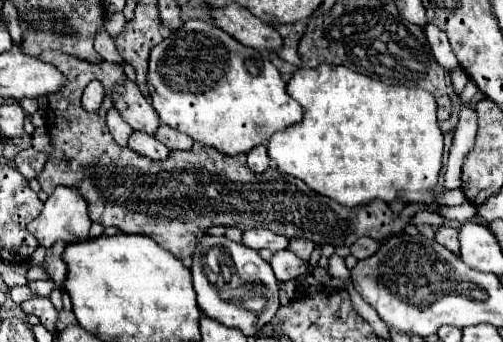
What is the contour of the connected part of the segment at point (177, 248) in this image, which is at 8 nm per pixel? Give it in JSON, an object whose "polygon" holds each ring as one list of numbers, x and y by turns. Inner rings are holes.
{"polygon":[[43,51,39,55,39,61,43,63,51,63,55,65,67,79,67,83,63,85,63,91,57,91,55,95,47,95,49,99,49,111,47,117,51,117,51,135,53,135,53,155,47,159,45,169,39,173,39,185,45,193,51,193,57,185,69,185,77,191,81,191,85,195,85,201,89,203,89,217,97,223,101,223,103,227,117,227,123,233,141,233,141,235,149,235,157,245,161,245,163,249,171,251,177,259,185,259,191,257,199,239,207,233,209,227,213,225,223,225,223,227,237,227,241,231,251,229,251,227,261,227,261,229,269,229,277,235,287,235,289,239,293,237,303,237,313,241,315,245,345,245,349,247,351,243,355,243,355,239,359,237,371,237,377,241,383,241,399,231,403,231,403,227,415,217,415,213,419,211,439,211,439,207,443,205,461,205,465,201,465,195,461,189,455,191,445,191,441,195,437,195,433,199,433,203,419,203,419,205,409,205,405,207,401,213,393,213,389,209,389,205,385,201,371,201,365,203,361,207,345,207,329,197,323,197,315,191,311,191,303,181,299,181,297,177,291,177,287,173,281,173,277,167,269,167,263,173,253,173,247,167,245,155,237,155,237,157,227,157,223,153,219,153,213,147,207,147,203,143,193,143,191,151,171,151,169,157,165,161,153,161,147,159,135,151,131,151,129,147,121,147,113,141,107,125,105,125,105,115,109,111,109,107,113,107,111,103,111,89,115,87,117,81,125,79,125,73,121,71,119,65,115,63,85,63,81,59,75,59,71,55,63,55,61,51],[93,81,101,81,105,87,105,99,101,103,101,107,93,113,87,113,81,107,81,93,83,89]]}

